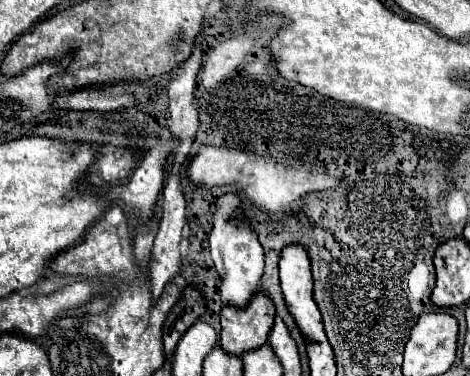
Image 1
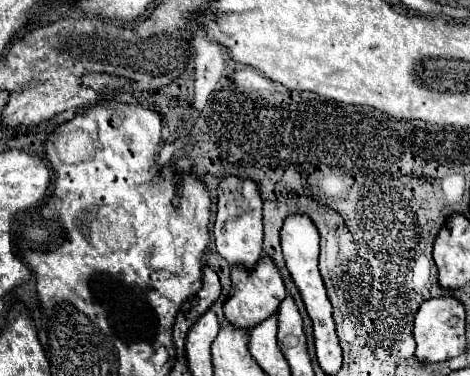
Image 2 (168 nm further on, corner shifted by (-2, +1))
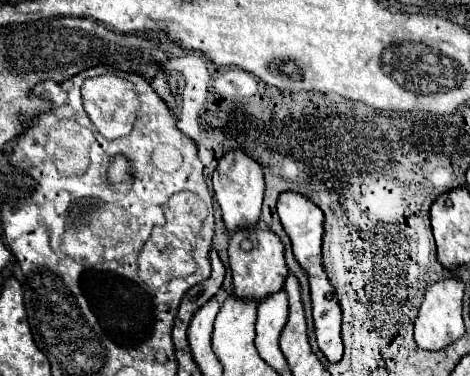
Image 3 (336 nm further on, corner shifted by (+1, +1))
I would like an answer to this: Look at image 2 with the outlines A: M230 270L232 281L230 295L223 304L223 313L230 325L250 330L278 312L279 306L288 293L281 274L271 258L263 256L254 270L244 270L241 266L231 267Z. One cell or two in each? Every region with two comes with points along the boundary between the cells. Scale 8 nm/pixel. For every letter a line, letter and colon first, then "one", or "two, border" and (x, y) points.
A: one

